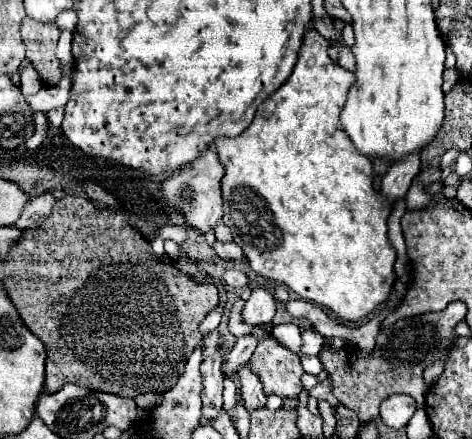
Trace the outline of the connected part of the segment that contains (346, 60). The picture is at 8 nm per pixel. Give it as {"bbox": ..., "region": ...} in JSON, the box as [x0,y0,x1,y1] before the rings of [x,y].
{"bbox":[337,40,355,72],"region":[[[337,40],[337,46],[339,46],[339,50],[341,50],[341,66],[345,68],[345,70],[349,70],[349,72],[353,72],[355,70],[355,58],[351,56],[351,50],[341,42],[341,40]]]}

